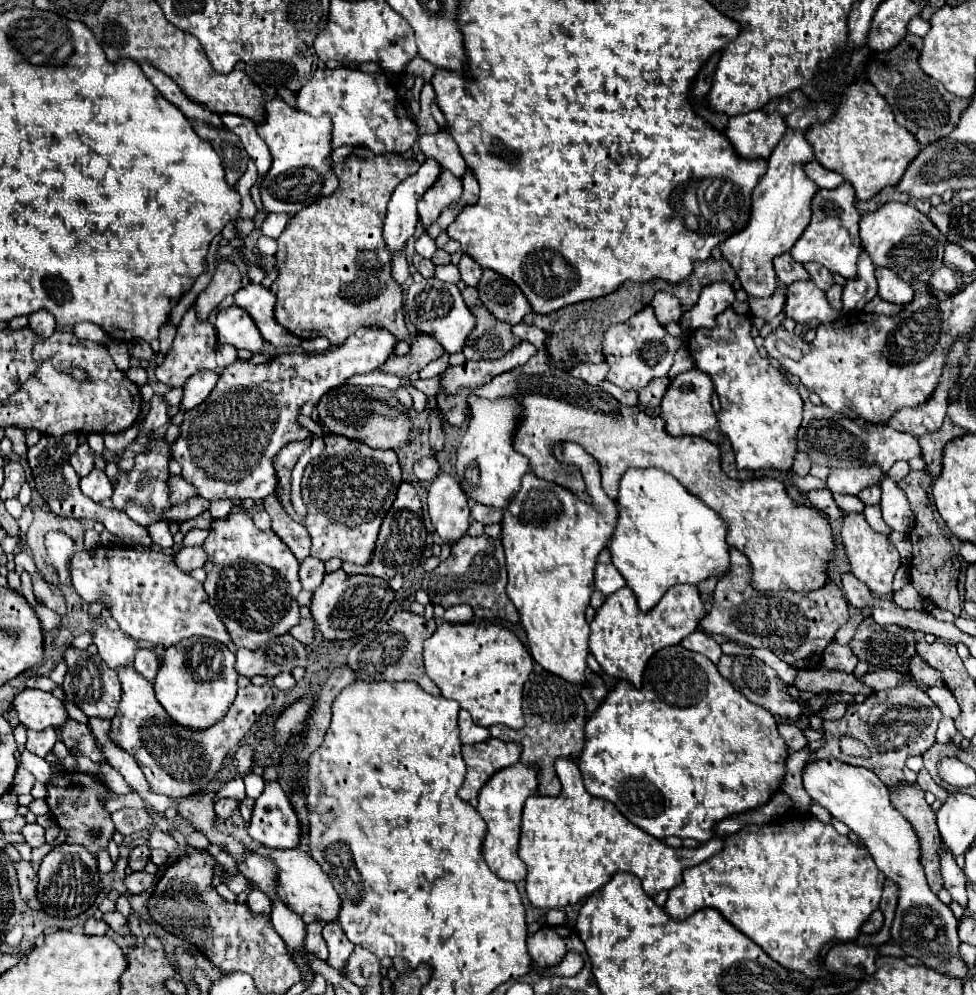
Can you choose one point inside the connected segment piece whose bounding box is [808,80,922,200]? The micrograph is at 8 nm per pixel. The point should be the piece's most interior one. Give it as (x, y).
(862, 142)

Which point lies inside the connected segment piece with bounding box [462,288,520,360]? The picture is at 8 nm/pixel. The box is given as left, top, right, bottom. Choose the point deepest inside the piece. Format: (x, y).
(491, 339)

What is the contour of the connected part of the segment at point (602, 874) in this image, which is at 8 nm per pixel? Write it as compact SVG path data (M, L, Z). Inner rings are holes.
M570 758L556 760L562 782L560 796L530 796L522 810L522 832L518 856L528 868L526 894L536 908L562 908L576 904L604 886L616 872L624 870L642 880L646 894L672 890L682 882L686 866L696 866L722 850L722 840L712 838L700 848L670 848L628 822L612 802L590 796L582 784L580 770Z

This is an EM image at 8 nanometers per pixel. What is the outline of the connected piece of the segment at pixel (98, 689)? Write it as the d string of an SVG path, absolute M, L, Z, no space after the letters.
M68 646L64 652L64 662L68 666L66 676L64 676L64 694L66 700L76 704L86 716L98 716L98 718L114 718L120 702L120 680L114 670L110 670L98 654L90 654L88 650L78 650L74 646Z

